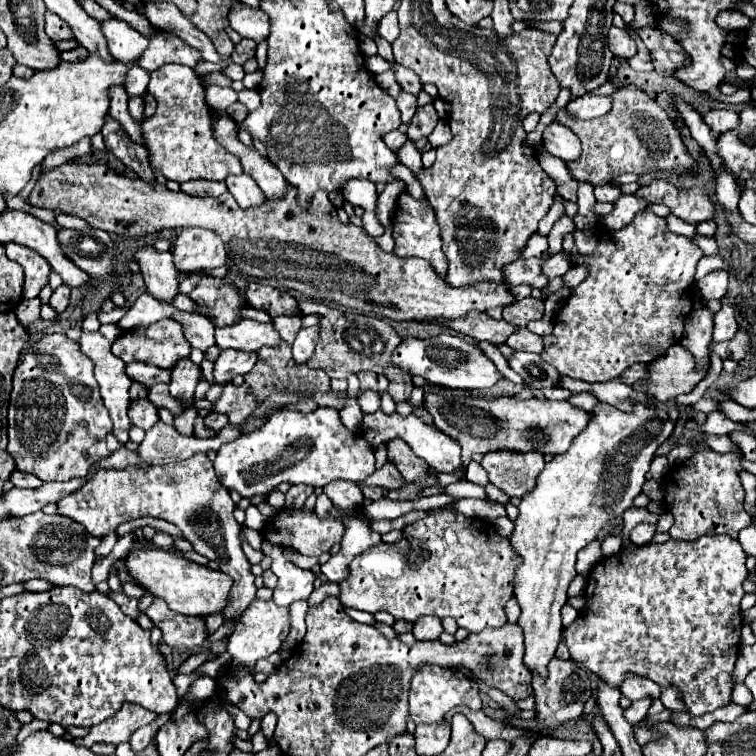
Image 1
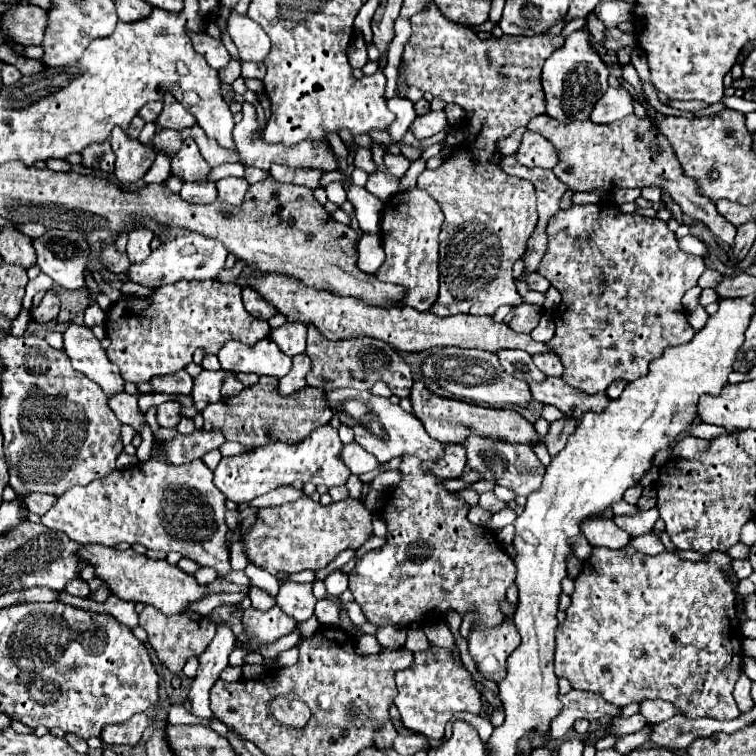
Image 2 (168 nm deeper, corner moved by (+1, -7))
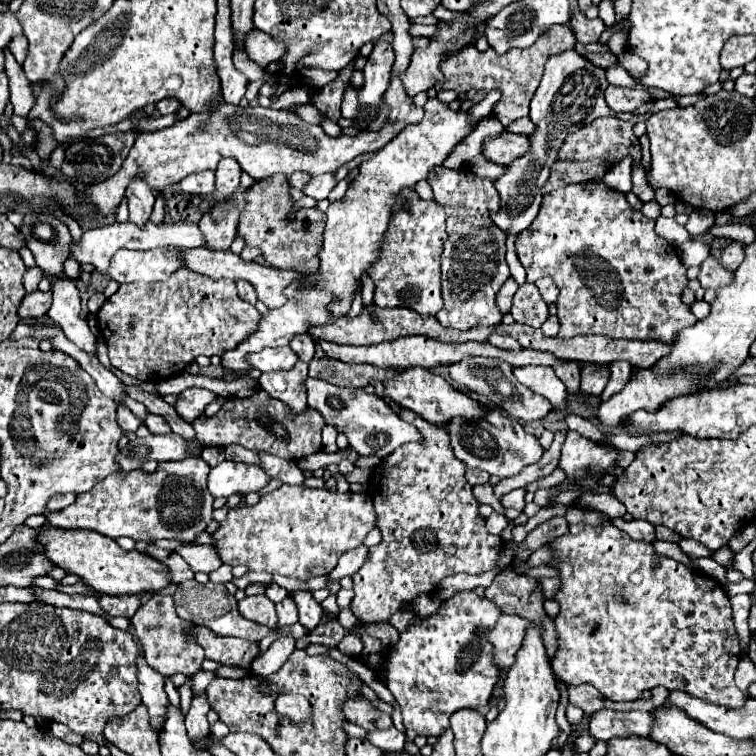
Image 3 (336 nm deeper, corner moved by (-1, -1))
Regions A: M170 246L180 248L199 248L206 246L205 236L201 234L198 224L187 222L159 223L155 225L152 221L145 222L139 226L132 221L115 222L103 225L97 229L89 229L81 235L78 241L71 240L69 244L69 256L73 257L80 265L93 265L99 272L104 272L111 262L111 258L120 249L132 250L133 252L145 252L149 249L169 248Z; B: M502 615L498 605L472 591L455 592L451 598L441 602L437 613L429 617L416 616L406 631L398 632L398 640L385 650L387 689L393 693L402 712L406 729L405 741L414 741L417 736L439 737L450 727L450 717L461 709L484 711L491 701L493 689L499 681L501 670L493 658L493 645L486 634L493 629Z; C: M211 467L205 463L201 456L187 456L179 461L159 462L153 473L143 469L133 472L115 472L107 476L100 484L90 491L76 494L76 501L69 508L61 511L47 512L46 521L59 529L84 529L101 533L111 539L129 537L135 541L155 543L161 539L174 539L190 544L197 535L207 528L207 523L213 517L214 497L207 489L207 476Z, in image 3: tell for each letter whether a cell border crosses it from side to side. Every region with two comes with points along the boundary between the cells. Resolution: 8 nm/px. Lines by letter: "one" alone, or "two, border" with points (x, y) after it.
A: one
B: one
C: one

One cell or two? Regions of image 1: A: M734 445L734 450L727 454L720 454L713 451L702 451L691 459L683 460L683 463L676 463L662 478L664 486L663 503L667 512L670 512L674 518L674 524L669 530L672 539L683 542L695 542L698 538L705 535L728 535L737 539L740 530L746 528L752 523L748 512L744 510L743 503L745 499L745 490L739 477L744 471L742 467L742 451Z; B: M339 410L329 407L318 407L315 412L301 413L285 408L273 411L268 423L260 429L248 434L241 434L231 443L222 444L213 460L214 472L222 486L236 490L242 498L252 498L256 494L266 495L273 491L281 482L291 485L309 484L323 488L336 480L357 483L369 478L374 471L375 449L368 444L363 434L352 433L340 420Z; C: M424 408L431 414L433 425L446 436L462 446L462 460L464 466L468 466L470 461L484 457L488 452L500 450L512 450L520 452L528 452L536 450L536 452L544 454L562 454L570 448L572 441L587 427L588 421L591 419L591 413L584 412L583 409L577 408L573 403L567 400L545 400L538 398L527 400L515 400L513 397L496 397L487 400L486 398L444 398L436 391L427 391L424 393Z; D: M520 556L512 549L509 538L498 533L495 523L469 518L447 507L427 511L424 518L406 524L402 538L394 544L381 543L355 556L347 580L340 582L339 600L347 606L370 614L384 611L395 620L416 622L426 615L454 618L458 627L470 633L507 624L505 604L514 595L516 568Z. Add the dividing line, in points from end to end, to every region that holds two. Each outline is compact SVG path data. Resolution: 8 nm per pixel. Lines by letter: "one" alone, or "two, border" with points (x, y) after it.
A: one
B: one
C: one
D: one

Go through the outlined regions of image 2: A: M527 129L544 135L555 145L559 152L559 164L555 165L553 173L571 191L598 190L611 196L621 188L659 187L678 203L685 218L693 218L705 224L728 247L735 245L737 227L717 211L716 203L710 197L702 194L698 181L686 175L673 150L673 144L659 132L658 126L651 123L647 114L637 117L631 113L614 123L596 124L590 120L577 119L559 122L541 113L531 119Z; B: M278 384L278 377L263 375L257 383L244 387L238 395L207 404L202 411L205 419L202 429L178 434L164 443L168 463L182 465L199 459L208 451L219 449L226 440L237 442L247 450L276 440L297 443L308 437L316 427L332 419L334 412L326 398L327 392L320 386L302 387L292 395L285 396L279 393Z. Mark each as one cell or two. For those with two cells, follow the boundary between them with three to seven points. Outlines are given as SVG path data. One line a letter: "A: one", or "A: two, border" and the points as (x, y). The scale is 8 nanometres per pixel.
A: one
B: two, border (202, 429), (219, 429), (226, 439)

